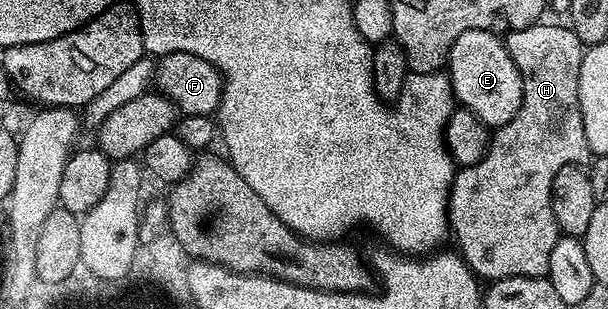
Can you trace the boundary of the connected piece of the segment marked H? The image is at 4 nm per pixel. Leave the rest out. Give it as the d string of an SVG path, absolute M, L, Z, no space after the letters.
M539 23L537 25L529 25L528 27L524 27L523 29L512 29L509 30L505 34L504 40L506 42L506 50L508 51L508 55L512 55L512 63L516 63L516 67L520 71L520 75L522 76L522 102L520 103L520 111L516 111L516 115L512 115L512 119L508 123L504 123L503 125L497 126L493 130L490 145L486 148L486 154L484 155L484 159L480 159L480 163L476 163L475 165L464 165L461 166L454 174L454 182L452 183L452 187L450 188L450 207L448 210L448 229L452 234L452 241L454 237L454 241L458 246L456 246L457 252L460 254L463 261L465 261L466 266L470 268L475 275L479 278L484 279L487 277L487 282L493 283L495 281L503 281L504 279L508 279L509 277L546 277L550 272L550 260L552 259L552 247L556 247L556 243L558 242L558 238L560 236L558 232L558 224L556 223L556 219L552 215L552 199L550 196L552 195L552 179L556 179L556 171L560 171L560 167L564 167L565 165L581 165L585 166L587 162L591 160L592 154L590 152L590 148L588 147L588 138L584 135L584 119L580 115L580 63L582 62L582 55L584 52L584 46L582 41L572 30L569 29L565 24L562 25L546 25L547 23Z

